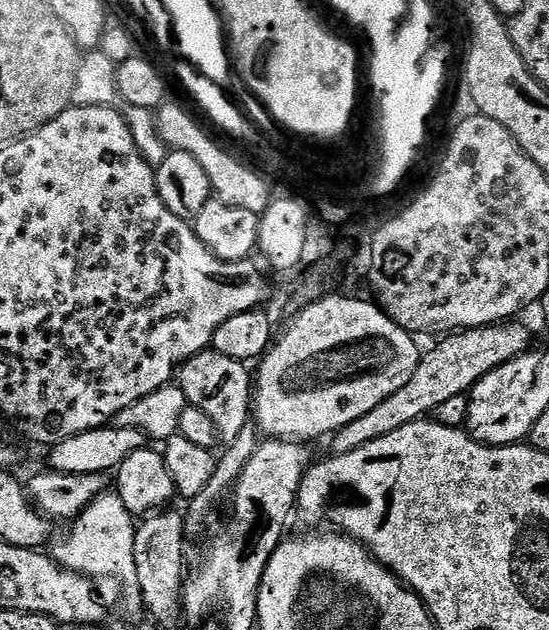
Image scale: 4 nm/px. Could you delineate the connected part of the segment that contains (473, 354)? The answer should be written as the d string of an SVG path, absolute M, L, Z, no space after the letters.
M522 321L496 323L492 327L468 327L447 334L430 352L421 356L416 371L408 382L392 397L380 401L376 409L364 413L364 417L356 417L348 425L344 425L333 436L333 454L343 455L368 445L368 441L376 441L380 437L388 437L388 433L396 433L404 425L414 423L423 417L430 417L437 412L444 401L457 395L466 395L474 390L474 386L488 373L500 369L508 361L525 355L531 350L530 331Z

